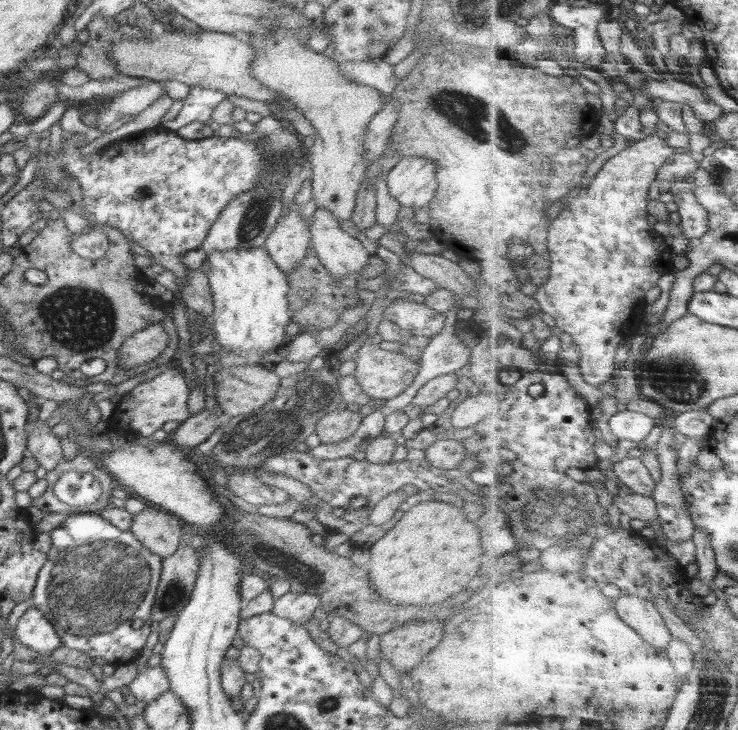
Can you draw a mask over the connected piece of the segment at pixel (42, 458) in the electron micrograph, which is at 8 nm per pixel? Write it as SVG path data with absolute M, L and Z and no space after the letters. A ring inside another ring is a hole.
M36 418L31 424L35 428L32 433L28 434L26 453L34 457L46 471L52 471L57 468L57 463L63 460L59 438L52 434L51 424L45 425L40 418Z

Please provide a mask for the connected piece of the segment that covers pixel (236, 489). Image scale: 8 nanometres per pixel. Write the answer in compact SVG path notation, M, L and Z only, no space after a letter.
M228 471L228 489L235 496L254 505L278 505L290 498L284 490L261 482L255 471Z

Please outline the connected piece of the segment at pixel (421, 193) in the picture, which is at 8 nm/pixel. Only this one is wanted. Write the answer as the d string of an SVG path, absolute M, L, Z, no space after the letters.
M418 156L400 158L388 171L385 181L397 206L417 210L436 199L438 180L432 160Z

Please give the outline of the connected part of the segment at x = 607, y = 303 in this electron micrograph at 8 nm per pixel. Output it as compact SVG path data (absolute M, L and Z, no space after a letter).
M656 132L645 140L636 142L617 156L609 159L595 178L585 184L585 188L574 196L569 205L564 206L560 218L552 224L549 246L551 250L551 272L549 278L539 288L532 289L540 302L542 312L556 320L556 326L572 335L578 350L582 350L580 369L589 384L596 387L608 382L616 372L616 354L620 344L628 336L638 335L643 324L638 324L640 302L648 296L652 288L664 274L675 273L676 252L666 243L666 237L656 231L648 218L650 186L658 179L658 172L671 161L680 150L668 146Z

